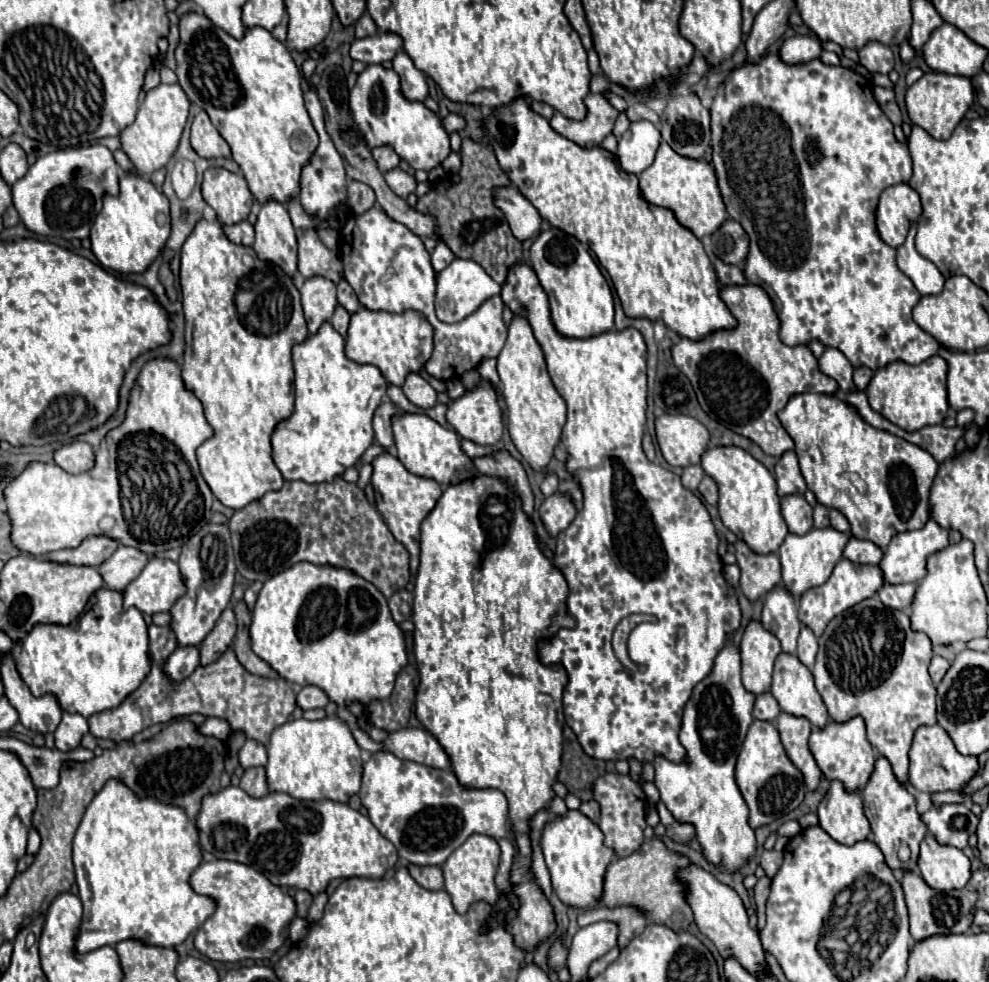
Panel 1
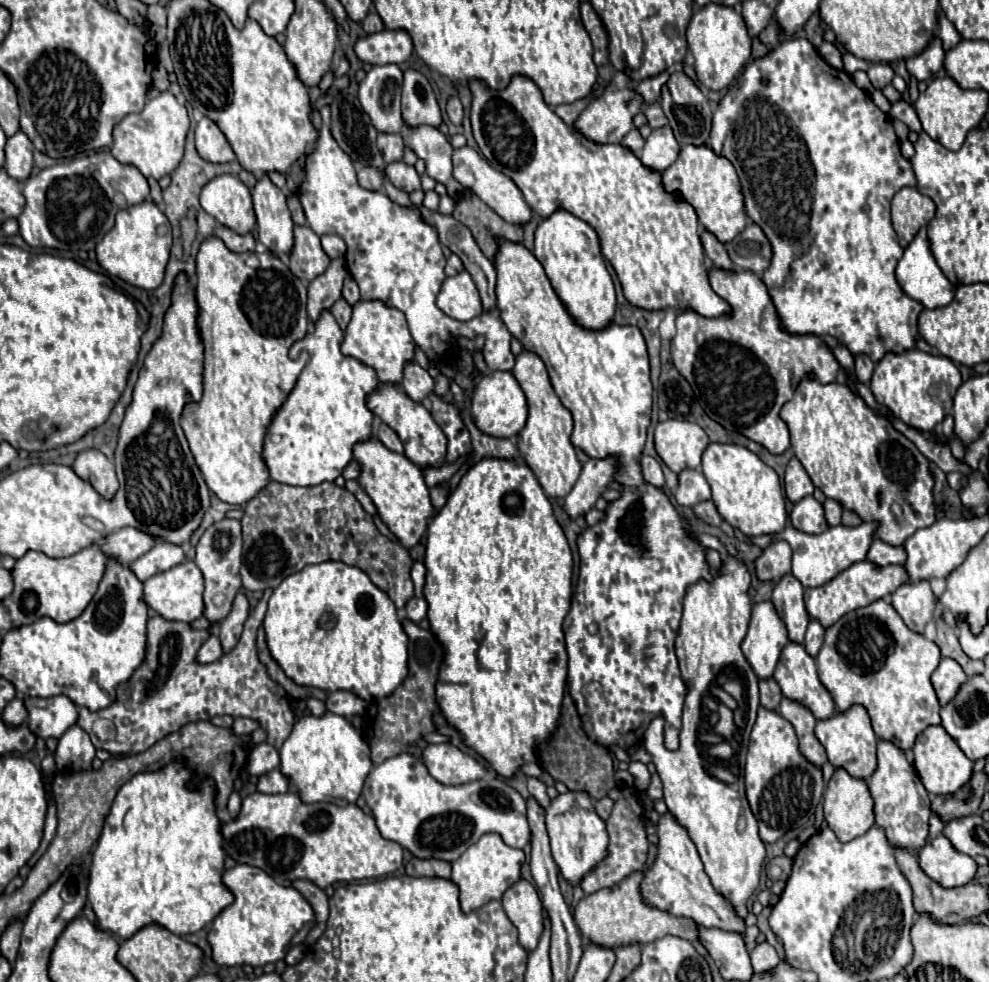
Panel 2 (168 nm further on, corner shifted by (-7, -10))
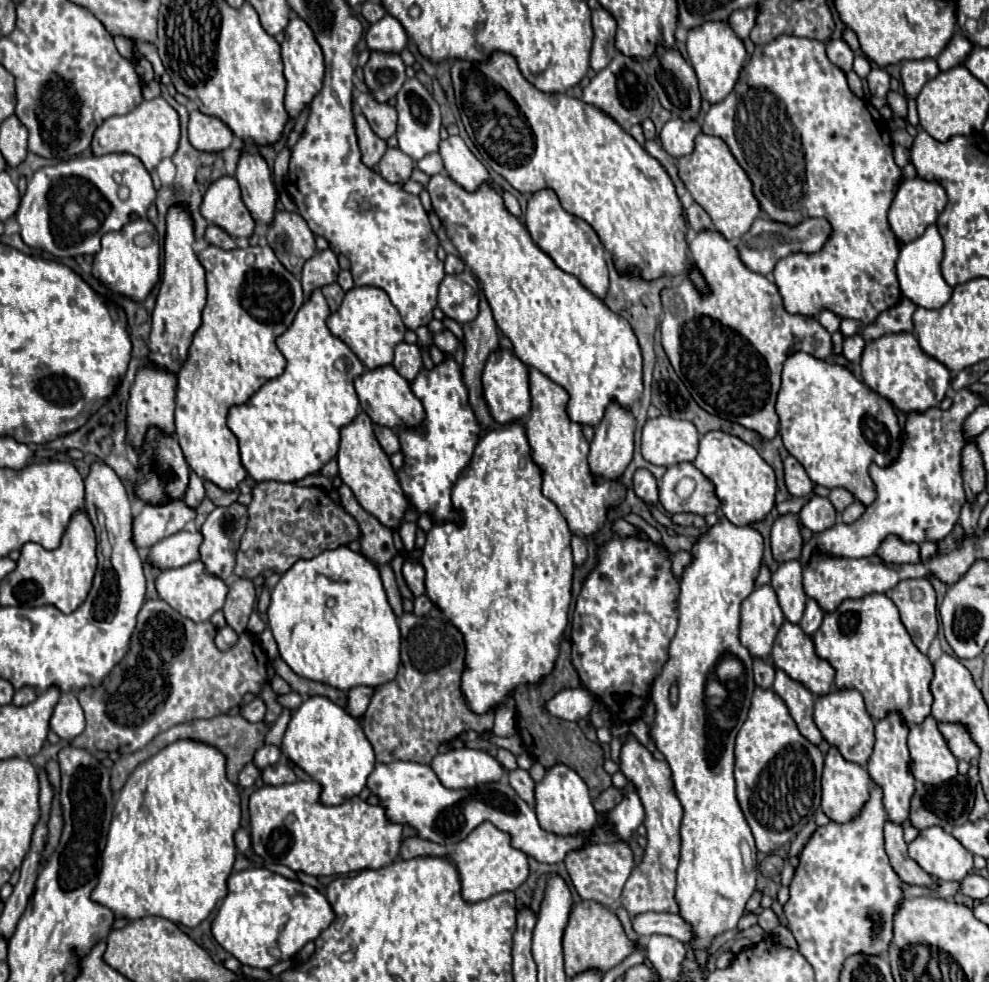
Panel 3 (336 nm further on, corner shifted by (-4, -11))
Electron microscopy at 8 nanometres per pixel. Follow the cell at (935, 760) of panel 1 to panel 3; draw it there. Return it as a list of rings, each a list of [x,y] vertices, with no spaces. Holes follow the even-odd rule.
[[[931,715],[923,723],[909,727],[909,753],[911,773],[921,783],[939,785],[957,775],[957,759]]]

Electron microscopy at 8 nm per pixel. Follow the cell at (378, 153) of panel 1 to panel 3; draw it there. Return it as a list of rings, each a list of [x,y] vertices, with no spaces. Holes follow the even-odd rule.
[[[357,93],[355,103],[361,109],[361,113],[367,117],[371,129],[381,139],[389,139],[391,135],[395,135],[395,129],[397,129],[397,111],[395,111],[395,107],[391,107],[389,103],[375,101],[373,95],[369,95],[369,93]]]

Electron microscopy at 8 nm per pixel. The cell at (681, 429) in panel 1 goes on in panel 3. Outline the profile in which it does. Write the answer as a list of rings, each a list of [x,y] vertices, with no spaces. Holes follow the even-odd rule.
[[[659,415],[647,419],[641,435],[641,453],[653,465],[675,465],[693,461],[697,455],[699,433],[689,421]]]

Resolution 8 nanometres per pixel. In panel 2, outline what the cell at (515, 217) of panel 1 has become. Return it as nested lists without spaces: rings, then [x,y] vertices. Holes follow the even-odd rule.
[[[464,146],[460,150],[454,150],[452,154],[452,162],[454,162],[454,178],[468,190],[472,190],[474,194],[478,194],[502,220],[510,222],[510,224],[518,224],[518,226],[526,226],[532,218],[532,210],[526,204],[522,192],[518,190],[518,186],[504,176],[502,172],[494,170],[476,150]]]

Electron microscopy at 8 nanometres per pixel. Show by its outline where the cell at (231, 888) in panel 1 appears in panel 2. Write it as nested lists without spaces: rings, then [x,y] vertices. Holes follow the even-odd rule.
[[[238,864],[222,874],[222,884],[234,894],[234,902],[224,908],[208,932],[212,960],[220,966],[264,966],[286,956],[292,944],[300,944],[314,924],[314,912],[304,896],[294,888],[276,884],[264,870]]]

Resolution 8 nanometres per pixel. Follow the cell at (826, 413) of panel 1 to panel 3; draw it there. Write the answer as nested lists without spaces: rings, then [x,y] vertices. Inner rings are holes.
[[[797,351],[789,355],[789,359],[785,359],[783,363],[781,389],[775,409],[779,415],[779,433],[783,437],[785,449],[805,467],[807,475],[815,485],[823,485],[829,489],[845,487],[851,489],[855,499],[859,499],[863,505],[873,503],[875,487],[869,477],[869,465],[873,461],[877,465],[893,463],[901,447],[901,427],[895,407],[889,399],[871,391],[847,367]]]

